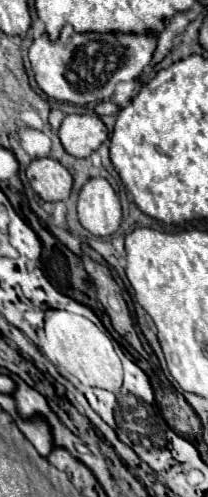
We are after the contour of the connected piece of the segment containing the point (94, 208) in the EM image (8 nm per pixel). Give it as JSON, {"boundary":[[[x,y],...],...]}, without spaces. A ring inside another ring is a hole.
{"boundary":[[[89,178],[77,202],[79,222],[95,236],[111,236],[121,226],[121,204],[105,178]]]}

